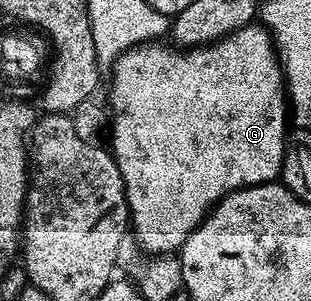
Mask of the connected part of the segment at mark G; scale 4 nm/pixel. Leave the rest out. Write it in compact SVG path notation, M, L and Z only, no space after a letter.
M265 27L237 28L235 32L223 36L221 40L215 40L213 44L185 50L174 48L165 48L162 42L139 44L137 48L128 49L112 65L114 77L110 80L110 104L108 103L109 111L112 113L112 123L108 128L108 140L110 136L108 148L117 161L118 170L122 175L132 235L146 254L177 253L181 249L182 243L206 219L210 209L218 201L223 200L228 193L238 192L242 188L251 188L257 184L277 181L279 179L278 171L282 168L282 131L286 128L286 120L288 124L288 104L284 99L284 73L274 38Z

